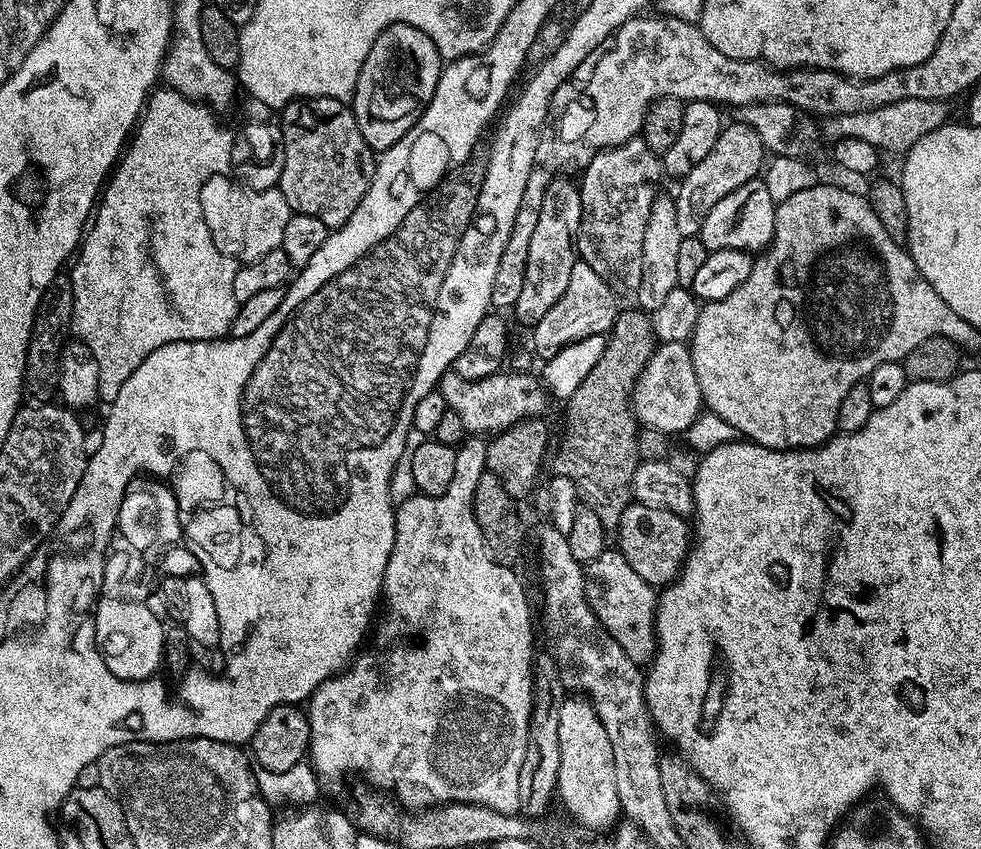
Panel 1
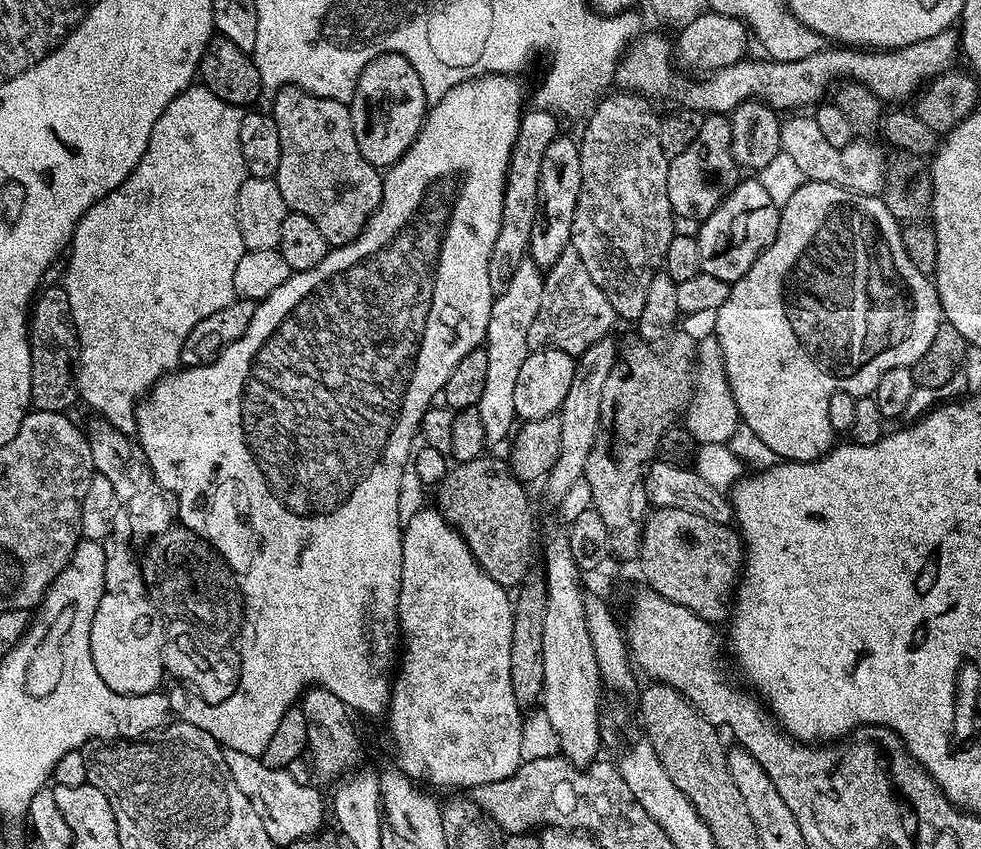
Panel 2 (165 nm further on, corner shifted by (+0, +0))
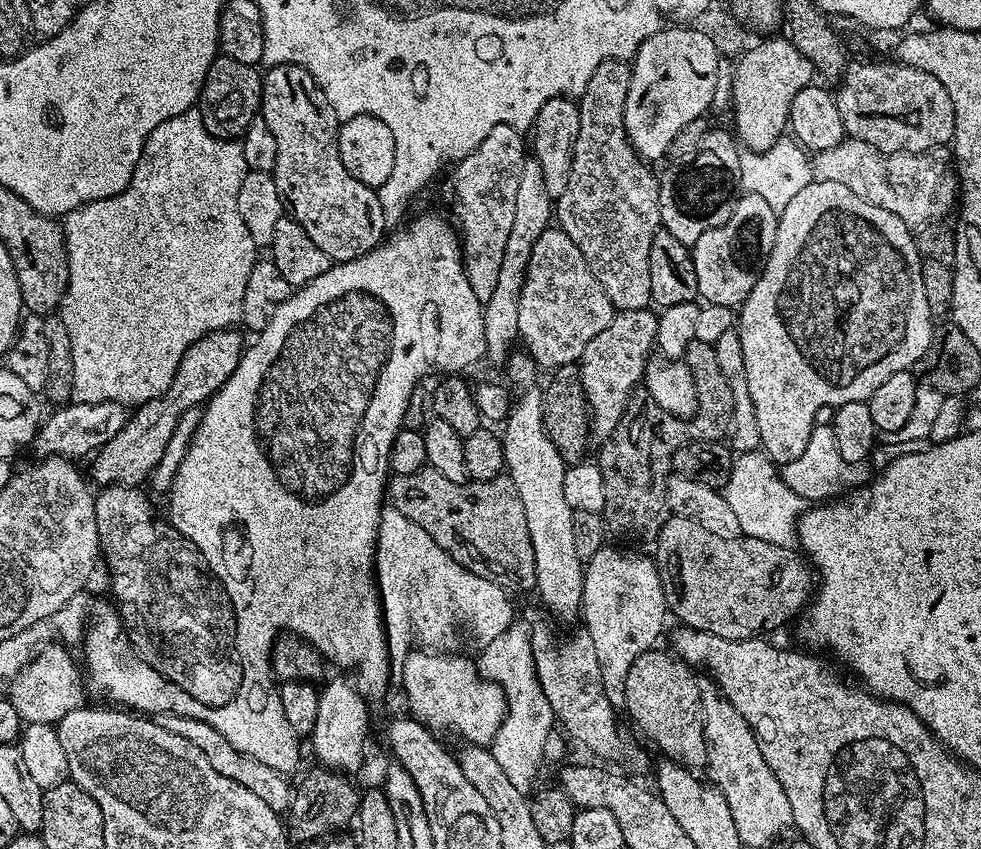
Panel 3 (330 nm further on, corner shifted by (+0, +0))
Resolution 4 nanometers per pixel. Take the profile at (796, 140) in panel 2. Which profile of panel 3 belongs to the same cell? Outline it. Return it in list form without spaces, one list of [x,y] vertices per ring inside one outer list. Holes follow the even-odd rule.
[[[846,138],[838,146],[830,146],[830,150],[815,153],[811,161],[815,179],[846,186],[858,198],[890,210],[890,214],[909,226],[943,221],[944,215],[958,204],[958,173],[949,149],[944,146],[929,152],[880,152],[866,142]]]

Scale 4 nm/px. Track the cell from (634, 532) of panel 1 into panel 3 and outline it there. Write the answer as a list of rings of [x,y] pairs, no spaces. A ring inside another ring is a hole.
[[[672,514],[666,526],[662,526],[657,534],[654,547],[655,564],[661,576],[667,611],[673,617],[676,615],[683,627],[718,634],[718,638],[755,640],[772,634],[768,632],[776,632],[783,624],[790,623],[792,619],[795,621],[807,609],[814,595],[814,569],[792,546],[771,544],[762,538],[750,538],[743,534],[722,538],[722,534],[712,533],[706,530],[706,526],[690,518]]]

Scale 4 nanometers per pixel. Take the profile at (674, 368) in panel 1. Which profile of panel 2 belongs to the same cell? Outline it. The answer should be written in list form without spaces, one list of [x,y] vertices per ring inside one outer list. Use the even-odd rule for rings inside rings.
[[[714,334],[702,338],[696,345],[692,400],[689,401],[682,417],[683,427],[687,428],[697,445],[727,444],[740,423],[742,423],[740,411],[734,402],[730,382],[726,378],[726,362],[722,358],[722,346],[718,346],[718,338]]]

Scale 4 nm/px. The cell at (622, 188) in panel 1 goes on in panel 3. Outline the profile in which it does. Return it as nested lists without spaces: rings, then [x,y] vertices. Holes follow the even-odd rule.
[[[603,60],[594,70],[594,75],[586,86],[586,90],[578,98],[580,105],[580,117],[578,118],[578,138],[574,142],[574,162],[570,166],[570,182],[566,182],[566,190],[562,195],[555,197],[554,200],[554,220],[562,231],[582,250],[582,258],[586,258],[586,266],[594,274],[594,278],[602,286],[606,298],[610,298],[613,309],[625,312],[626,310],[638,310],[639,308],[648,308],[652,304],[652,295],[650,294],[650,242],[654,242],[654,234],[661,231],[660,222],[660,180],[651,172],[649,165],[643,156],[639,156],[636,147],[630,142],[626,134],[624,125],[624,111],[626,110],[626,96],[630,90],[630,74],[632,66],[626,60]]]

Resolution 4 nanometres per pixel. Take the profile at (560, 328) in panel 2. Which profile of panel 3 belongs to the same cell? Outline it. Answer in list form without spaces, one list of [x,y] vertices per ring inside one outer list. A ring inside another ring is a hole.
[[[549,226],[530,254],[522,294],[518,300],[519,339],[541,369],[551,370],[579,361],[582,350],[610,326],[614,309],[594,278],[582,250],[570,242],[559,226]]]

